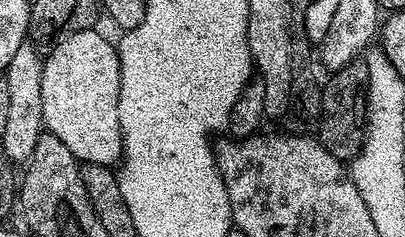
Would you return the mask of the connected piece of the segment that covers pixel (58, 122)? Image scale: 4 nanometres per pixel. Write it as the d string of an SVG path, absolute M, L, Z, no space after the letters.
M93 29L65 35L51 48L52 56L44 59L42 73L42 117L47 134L58 137L77 161L112 167L124 150L118 121L120 56L98 32Z

